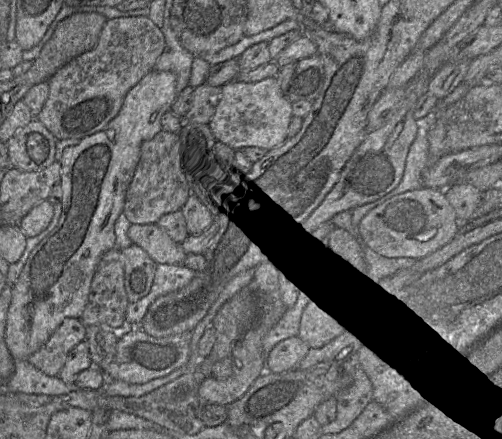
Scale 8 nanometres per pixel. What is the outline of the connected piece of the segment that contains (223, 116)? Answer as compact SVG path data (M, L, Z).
M277 77L246 83L233 80L222 87L220 102L209 124L216 143L216 151L234 154L234 150L259 147L267 151L287 140L287 129L292 117L291 103L283 96Z

